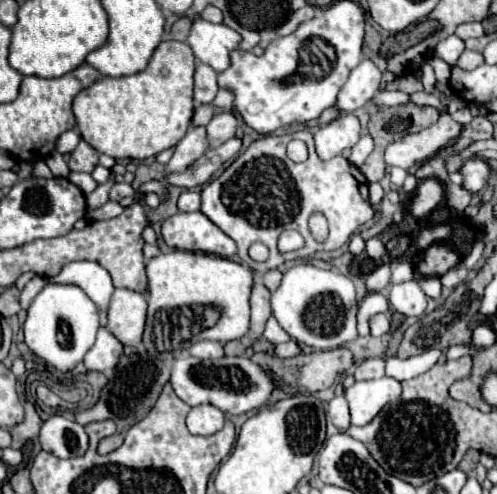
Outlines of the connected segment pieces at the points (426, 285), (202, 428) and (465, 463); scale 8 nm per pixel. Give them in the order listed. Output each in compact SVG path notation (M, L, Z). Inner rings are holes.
M415 274L415 280L421 284L423 292L429 296L429 298L441 298L441 288L443 284L439 280L425 280L425 276L417 276Z
M211 404L195 406L187 416L187 428L191 434L197 434L197 436L211 436L219 432L223 424L225 424L225 414Z
M469 450L469 452L465 454L465 458L461 460L459 468L461 468L463 472L471 472L471 470L477 466L477 462L479 462L479 452L477 452L477 450Z

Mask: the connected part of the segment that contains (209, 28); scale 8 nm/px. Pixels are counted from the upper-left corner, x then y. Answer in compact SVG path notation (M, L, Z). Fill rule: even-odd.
M197 18L191 26L187 44L191 46L195 58L211 66L215 72L229 68L229 52L239 46L241 36L225 24L211 24Z

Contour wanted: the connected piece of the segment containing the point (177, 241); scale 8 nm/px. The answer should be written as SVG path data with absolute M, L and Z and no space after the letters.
M177 212L169 216L161 224L161 236L167 246L177 250L199 250L223 258L231 258L237 252L235 240L217 228L203 212Z

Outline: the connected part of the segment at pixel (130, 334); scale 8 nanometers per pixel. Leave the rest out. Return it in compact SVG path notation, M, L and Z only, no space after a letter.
M117 288L109 302L109 332L123 346L137 346L143 338L147 298L141 292Z

